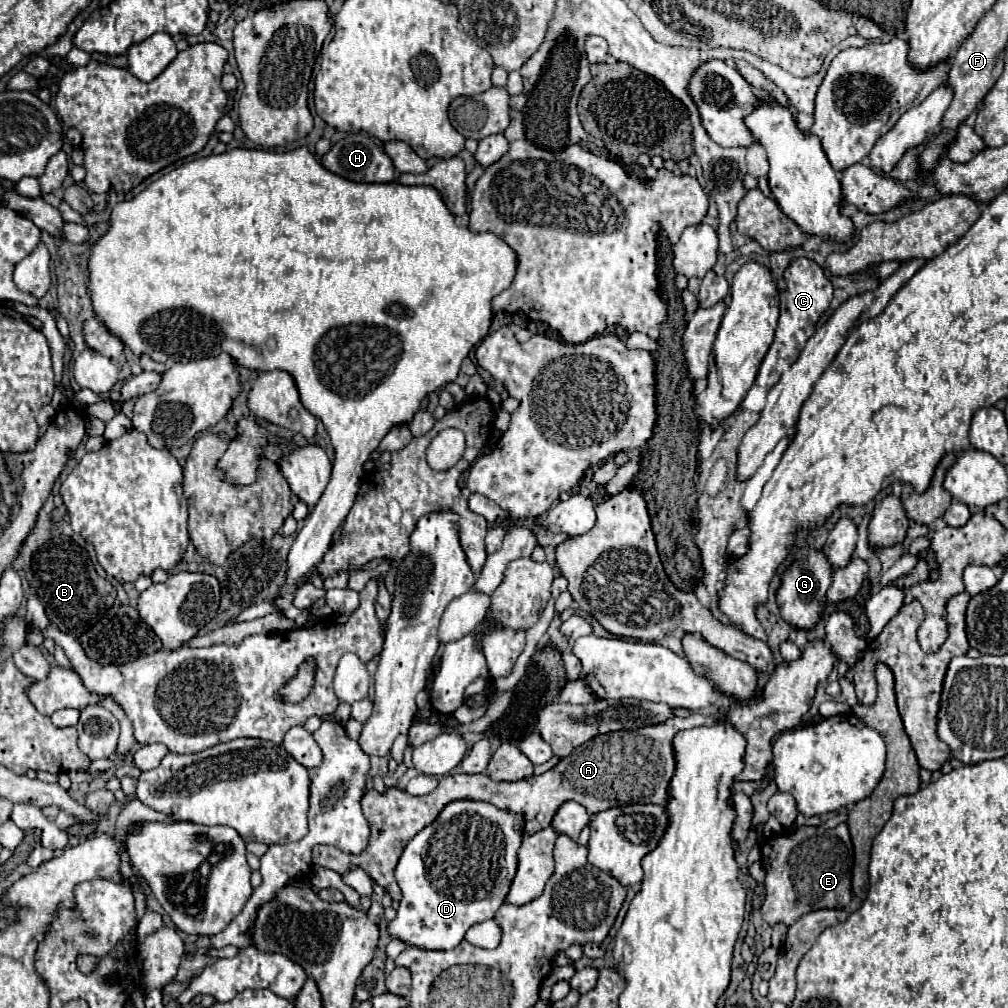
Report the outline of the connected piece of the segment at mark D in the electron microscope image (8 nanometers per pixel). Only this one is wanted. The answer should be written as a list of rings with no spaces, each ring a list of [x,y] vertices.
[[[457,800],[447,804],[439,818],[425,826],[405,846],[395,866],[395,878],[403,898],[399,902],[395,920],[387,922],[387,932],[393,938],[399,938],[401,942],[421,950],[453,950],[473,924],[491,920],[497,908],[505,902],[517,872],[517,848],[521,846],[521,840],[521,818],[513,816],[513,812],[471,800]]]

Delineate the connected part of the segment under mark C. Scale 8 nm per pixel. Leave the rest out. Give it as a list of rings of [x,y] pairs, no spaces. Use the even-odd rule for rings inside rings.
[[[793,258],[791,264],[785,268],[783,280],[785,280],[785,288],[779,290],[781,316],[775,330],[775,340],[763,358],[757,380],[755,380],[765,390],[775,386],[781,378],[781,372],[789,370],[791,364],[799,358],[799,352],[803,350],[805,342],[815,334],[815,324],[823,316],[823,312],[829,308],[829,302],[833,298],[831,280],[825,276],[823,268],[809,258]]]

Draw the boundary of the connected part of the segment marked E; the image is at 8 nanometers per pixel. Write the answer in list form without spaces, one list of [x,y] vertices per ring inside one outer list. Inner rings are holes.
[[[839,824],[833,830],[825,830],[823,826],[801,826],[793,834],[777,836],[769,840],[761,848],[761,862],[767,872],[765,876],[765,902],[761,904],[761,918],[769,924],[785,922],[791,926],[803,914],[821,910],[821,908],[847,908],[851,894],[851,866],[853,866],[853,844],[849,838],[847,824]]]

